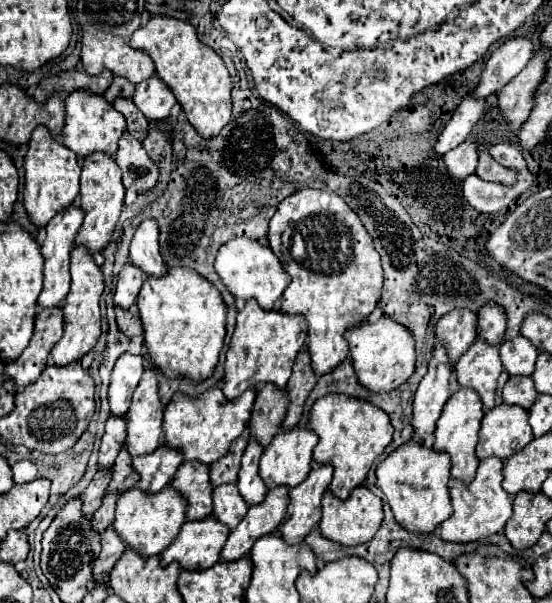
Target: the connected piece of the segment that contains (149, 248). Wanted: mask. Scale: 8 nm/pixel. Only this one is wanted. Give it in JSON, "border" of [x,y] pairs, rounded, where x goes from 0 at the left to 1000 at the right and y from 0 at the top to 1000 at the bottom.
{"border":[[[263,363],[237,400],[237,436],[248,439],[266,456],[295,456],[295,430],[288,420],[288,370],[281,363]]]}

